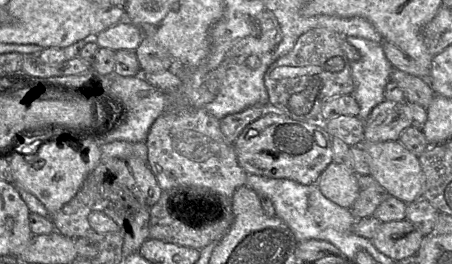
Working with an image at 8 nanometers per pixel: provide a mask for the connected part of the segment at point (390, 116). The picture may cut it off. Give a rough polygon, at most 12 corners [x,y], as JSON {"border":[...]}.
{"border":[[385,100],[365,120],[363,142],[397,141],[411,126],[407,101]]}

